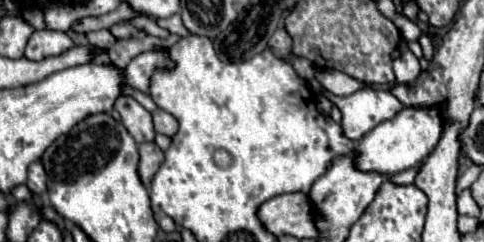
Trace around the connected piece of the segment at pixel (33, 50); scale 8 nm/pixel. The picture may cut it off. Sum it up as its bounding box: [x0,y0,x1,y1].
[25,30,73,60]

